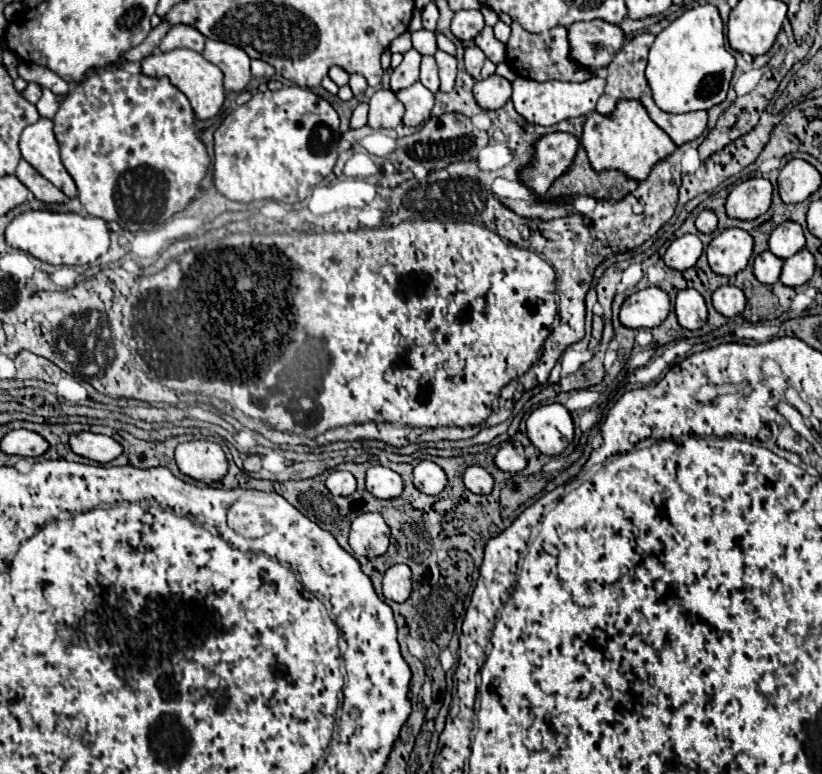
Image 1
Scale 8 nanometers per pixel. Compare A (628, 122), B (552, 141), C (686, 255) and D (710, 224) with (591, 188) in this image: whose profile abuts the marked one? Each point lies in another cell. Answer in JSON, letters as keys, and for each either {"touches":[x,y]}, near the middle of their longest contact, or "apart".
{"A":{"touches":[604,169]},"B":{"touches":[566,169]},"C":"apart","D":"apart"}

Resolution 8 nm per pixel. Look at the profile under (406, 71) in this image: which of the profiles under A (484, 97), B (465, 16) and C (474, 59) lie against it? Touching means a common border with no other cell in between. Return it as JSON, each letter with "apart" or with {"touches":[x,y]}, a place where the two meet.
{"A":"apart","B":"apart","C":"apart"}

